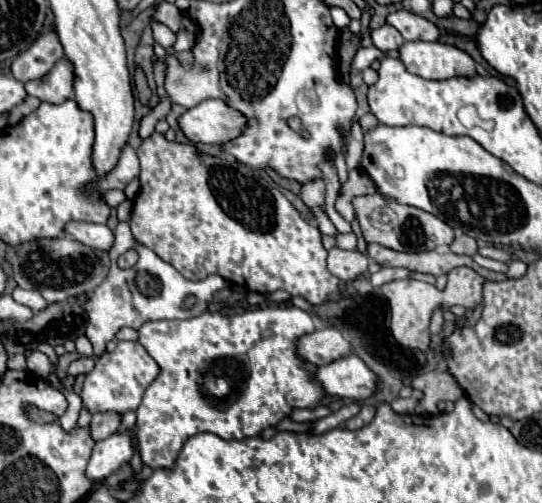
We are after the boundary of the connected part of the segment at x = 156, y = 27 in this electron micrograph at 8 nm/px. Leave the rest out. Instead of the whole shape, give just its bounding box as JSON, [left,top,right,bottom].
[152,21,176,49]

